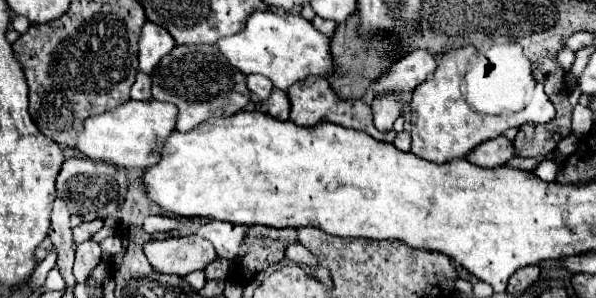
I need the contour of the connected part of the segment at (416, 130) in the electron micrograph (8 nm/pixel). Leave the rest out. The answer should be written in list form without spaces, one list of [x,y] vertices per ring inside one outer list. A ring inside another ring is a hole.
[[[465,46],[459,50],[449,50],[441,56],[437,70],[423,82],[419,88],[415,88],[411,96],[411,152],[423,160],[435,162],[435,164],[447,164],[455,158],[465,158],[473,148],[477,148],[481,142],[493,140],[501,136],[507,128],[523,126],[527,122],[545,124],[555,116],[555,108],[549,102],[545,94],[544,86],[537,83],[533,100],[523,110],[519,110],[515,116],[487,116],[473,112],[461,92],[463,76],[469,58],[475,54],[475,48]]]

